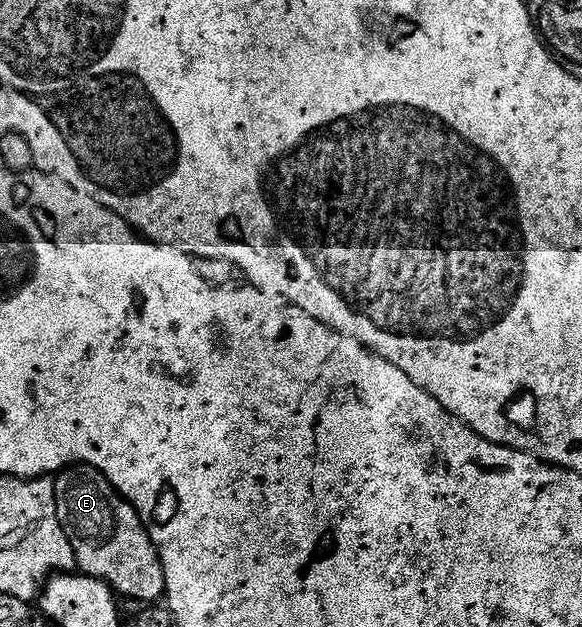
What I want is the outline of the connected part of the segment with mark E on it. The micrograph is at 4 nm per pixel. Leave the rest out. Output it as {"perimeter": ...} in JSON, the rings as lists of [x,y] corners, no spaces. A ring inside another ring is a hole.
{"perimeter":[[[87,464],[70,466],[56,475],[54,481],[55,500],[62,530],[74,549],[77,570],[82,575],[106,582],[109,589],[122,599],[134,598],[137,604],[157,604],[165,597],[165,573],[161,558],[157,554],[151,536],[145,531],[143,520],[135,508],[95,468]]]}

